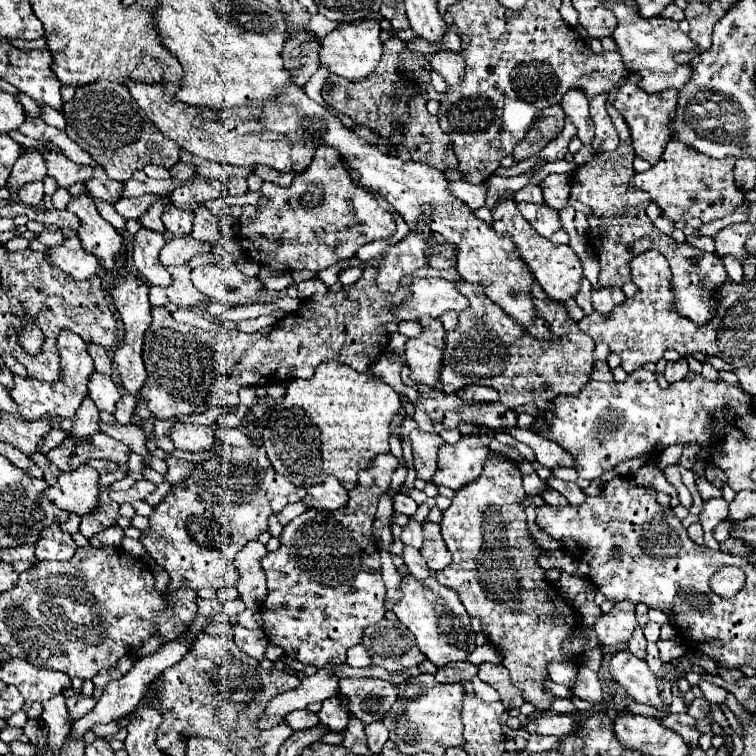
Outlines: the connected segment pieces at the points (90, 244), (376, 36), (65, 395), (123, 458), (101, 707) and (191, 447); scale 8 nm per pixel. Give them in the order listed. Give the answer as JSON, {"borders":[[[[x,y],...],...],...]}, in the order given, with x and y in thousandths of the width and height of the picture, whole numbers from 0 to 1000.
{"borders":[[[[103,257],[101,262],[93,262],[87,275],[95,278],[106,291],[103,312],[111,331],[130,339],[135,352],[146,357],[151,352],[151,339],[161,328],[161,312],[132,286],[124,265],[116,257]]],[[[481,26],[474,32],[450,32],[442,42],[423,53],[423,82],[437,90],[437,95],[458,103],[458,106],[481,106],[505,79],[505,53],[503,53],[503,34],[497,26]]],[[[82,437],[79,447],[77,447],[77,463],[79,463],[79,474],[82,474],[82,489],[85,497],[79,505],[71,508],[61,508],[45,500],[26,500],[19,497],[19,511],[13,516],[16,526],[21,529],[21,534],[26,537],[24,548],[32,556],[50,556],[56,550],[79,550],[79,553],[101,553],[101,542],[106,537],[106,532],[116,524],[116,503],[119,497],[127,492],[124,479],[114,463],[114,455],[106,444],[101,444],[93,437]]],[[[130,571],[116,579],[93,579],[90,577],[74,593],[69,593],[61,601],[61,606],[79,622],[93,624],[114,614],[119,606],[138,606],[138,608],[148,608],[156,616],[161,616],[161,614],[169,614],[172,601],[175,595],[167,587],[151,582],[148,577],[138,571]]],[[[241,839],[235,847],[230,847],[230,849],[220,849],[217,854],[212,854],[212,860],[204,862],[201,868],[183,870],[180,878],[175,881],[175,886],[172,886],[164,897],[140,905],[132,929],[130,929],[130,931],[127,931],[111,950],[106,950],[106,952],[95,960],[95,966],[93,966],[93,971],[90,971],[90,979],[111,979],[114,968],[122,966],[124,958],[143,958],[143,955],[156,955],[156,952],[161,952],[161,950],[169,950],[169,947],[180,939],[183,929],[188,926],[188,918],[193,915],[196,905],[204,902],[206,897],[212,897],[212,892],[214,892],[217,884],[230,881],[233,876],[238,876],[238,870],[243,870],[246,862],[249,862],[249,854],[246,854],[246,849],[243,849],[243,839]]],[[[238,561],[225,579],[235,595],[246,598],[267,598],[283,590],[283,569],[265,561]]]]}

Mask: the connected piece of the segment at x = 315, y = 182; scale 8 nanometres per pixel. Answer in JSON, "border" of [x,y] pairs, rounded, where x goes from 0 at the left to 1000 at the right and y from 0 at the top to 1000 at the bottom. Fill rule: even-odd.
{"border":[[[423,190],[418,196],[413,217],[399,230],[392,233],[392,241],[384,249],[349,241],[344,251],[347,251],[347,262],[341,265],[341,270],[320,275],[320,286],[315,288],[315,299],[317,299],[315,317],[328,341],[341,347],[344,352],[360,354],[368,360],[410,357],[415,360],[415,368],[421,368],[421,360],[452,344],[468,341],[481,323],[516,315],[524,307],[521,286],[505,278],[489,254],[468,246],[452,206],[447,204],[444,196],[431,190]]]}

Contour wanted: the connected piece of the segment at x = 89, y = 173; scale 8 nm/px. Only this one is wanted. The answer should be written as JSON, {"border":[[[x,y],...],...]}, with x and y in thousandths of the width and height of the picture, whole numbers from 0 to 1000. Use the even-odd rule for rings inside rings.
{"border":[[[74,201],[61,204],[61,220],[63,220],[63,233],[74,235],[74,241],[82,249],[93,249],[95,243],[103,243],[103,241],[114,243],[124,233],[122,220],[106,220],[95,214],[93,209]]]}

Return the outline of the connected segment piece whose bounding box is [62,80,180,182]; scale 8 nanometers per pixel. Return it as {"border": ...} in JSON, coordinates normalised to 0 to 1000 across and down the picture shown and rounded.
{"border":[[[130,106],[103,114],[98,130],[85,138],[82,151],[87,156],[90,183],[114,198],[148,238],[167,241],[177,225],[188,225],[196,217],[230,220],[238,212],[238,193],[196,161],[190,146],[185,146],[164,111]]]}

